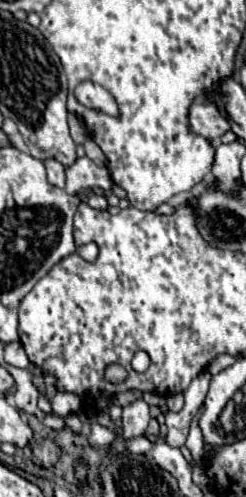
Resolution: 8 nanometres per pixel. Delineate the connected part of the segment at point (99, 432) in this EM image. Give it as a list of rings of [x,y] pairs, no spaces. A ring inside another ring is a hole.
[[[98,422],[92,424],[92,432],[90,432],[90,444],[92,446],[104,446],[104,444],[110,444],[114,440],[114,430],[108,430],[108,428],[102,428]]]

